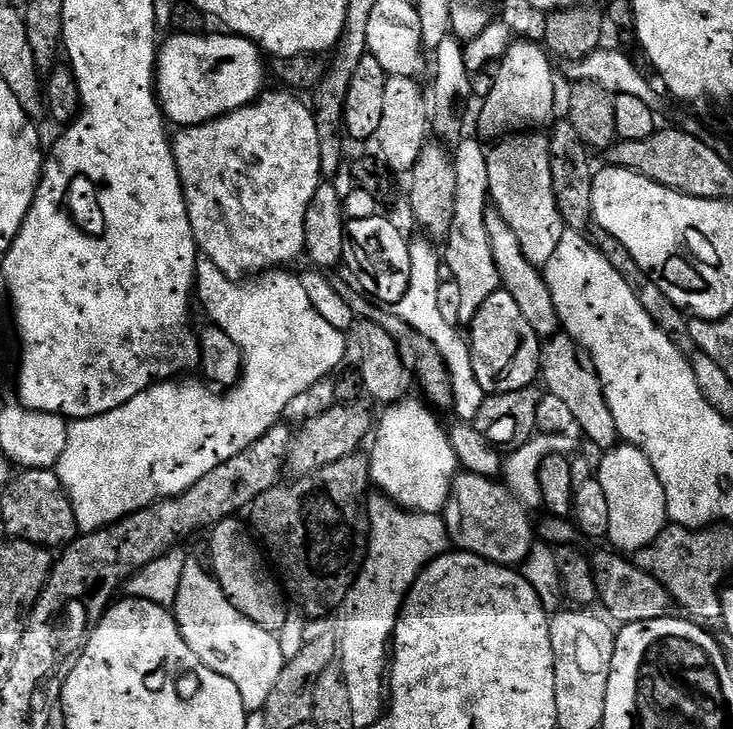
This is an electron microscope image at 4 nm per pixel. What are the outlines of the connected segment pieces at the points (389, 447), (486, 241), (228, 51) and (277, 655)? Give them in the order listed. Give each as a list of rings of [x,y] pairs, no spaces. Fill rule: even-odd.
[[[406,398],[402,400],[399,404],[387,405],[383,412],[384,414],[379,416],[374,435],[371,441],[372,448],[368,450],[369,457],[369,479],[371,483],[377,488],[383,495],[387,496],[393,503],[397,503],[401,507],[404,507],[408,511],[426,513],[428,515],[439,515],[445,505],[448,504],[449,494],[452,492],[452,484],[456,477],[459,475],[460,467],[457,455],[454,454],[452,443],[448,440],[447,431],[444,426],[436,421],[434,415],[436,415],[421,399],[412,400],[413,398]]]
[[[479,139],[464,140],[454,151],[457,174],[457,194],[454,198],[453,224],[446,237],[448,249],[443,249],[442,260],[453,268],[451,274],[462,292],[461,325],[471,325],[472,319],[490,294],[501,291],[498,266],[494,262],[492,240],[486,230],[486,218],[490,211],[487,180],[488,152]],[[484,147],[484,148],[483,148]]]
[[[172,34],[172,37],[170,37],[165,44],[163,41],[158,48],[158,55],[156,57],[156,95],[160,101],[160,107],[164,110],[165,117],[167,117],[173,125],[175,125],[174,123],[180,124],[176,126],[179,126],[181,129],[193,128],[199,124],[205,124],[211,120],[216,120],[220,116],[225,116],[231,112],[237,112],[238,109],[244,108],[248,104],[253,104],[255,100],[259,100],[266,88],[266,85],[264,85],[266,62],[264,66],[265,57],[262,55],[261,49],[257,48],[256,45],[253,44],[251,40],[245,38],[245,36],[237,36],[235,34],[223,34],[224,36],[208,35],[209,34]]]
[[[192,558],[185,559],[174,605],[176,625],[184,633],[186,646],[194,650],[203,664],[238,686],[246,710],[259,712],[266,706],[266,700],[278,682],[278,674],[282,674],[284,669],[279,638],[277,633],[262,630],[262,626],[250,622],[246,614],[239,612],[226,598],[215,575],[205,565],[204,568],[195,564]]]

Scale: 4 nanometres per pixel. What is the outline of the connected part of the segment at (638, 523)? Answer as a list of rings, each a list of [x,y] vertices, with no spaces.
[[[621,443],[600,457],[598,479],[610,505],[607,539],[612,540],[613,549],[624,554],[635,554],[655,542],[669,527],[664,482],[658,478],[654,466],[650,466],[650,458],[646,458],[646,454],[632,444]]]

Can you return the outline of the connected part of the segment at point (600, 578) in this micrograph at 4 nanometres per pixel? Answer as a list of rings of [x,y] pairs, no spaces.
[[[607,551],[591,557],[592,573],[594,574],[599,603],[601,605],[604,603],[605,610],[609,612],[607,615],[617,625],[623,626],[643,620],[662,618],[673,611],[674,601],[672,597],[651,574],[645,572],[639,564],[631,559],[617,554],[615,551]]]

